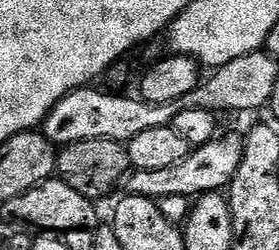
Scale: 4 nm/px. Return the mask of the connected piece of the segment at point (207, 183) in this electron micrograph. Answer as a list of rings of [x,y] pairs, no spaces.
[[[223,136],[195,147],[188,158],[176,162],[176,166],[164,166],[164,170],[134,170],[128,177],[129,195],[143,196],[149,200],[159,200],[170,196],[188,196],[198,198],[203,193],[221,193],[229,189],[234,181],[236,170],[242,161],[244,140],[239,136]]]

